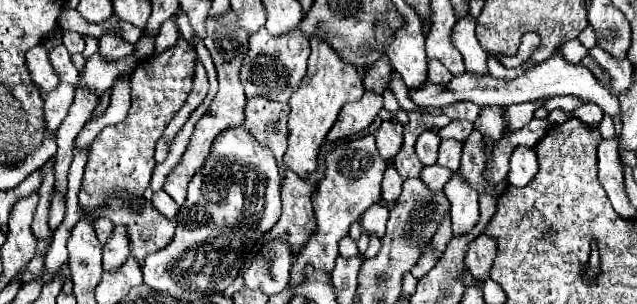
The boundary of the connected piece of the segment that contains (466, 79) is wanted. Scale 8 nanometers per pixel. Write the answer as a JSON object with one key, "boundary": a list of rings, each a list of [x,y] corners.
{"boundary":[[[555,52],[549,60],[533,66],[531,70],[527,70],[523,76],[515,78],[515,80],[497,80],[489,74],[477,76],[471,72],[463,72],[461,76],[453,76],[449,80],[449,84],[445,86],[437,86],[433,82],[427,82],[425,86],[421,86],[421,90],[409,90],[411,100],[421,106],[433,106],[433,108],[441,108],[441,106],[449,106],[453,102],[461,102],[461,100],[469,100],[479,106],[511,106],[511,104],[519,104],[519,102],[529,102],[529,100],[537,100],[537,98],[553,98],[553,96],[575,96],[583,102],[593,102],[597,104],[607,116],[621,116],[619,114],[619,100],[613,98],[609,94],[607,88],[603,88],[597,78],[591,74],[589,68],[577,64],[569,64],[563,60],[563,56],[559,52]]]}

